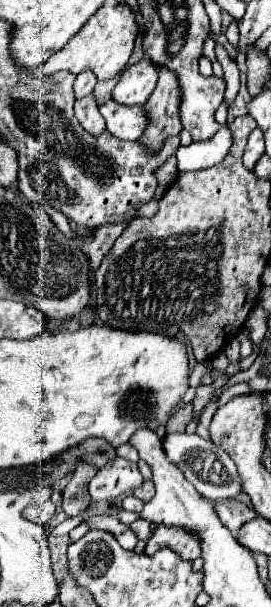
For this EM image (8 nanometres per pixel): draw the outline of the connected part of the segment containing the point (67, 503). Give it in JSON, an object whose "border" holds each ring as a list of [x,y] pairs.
{"border":[[[79,464],[77,466],[71,482],[63,490],[62,509],[66,515],[77,516],[91,502],[91,498],[87,498],[89,496],[87,486],[89,486],[89,480],[95,474],[97,474],[95,466],[89,466],[89,464]]]}

